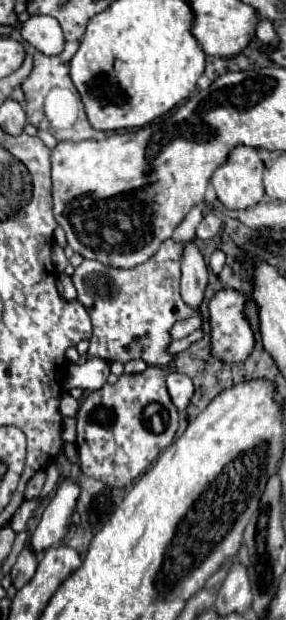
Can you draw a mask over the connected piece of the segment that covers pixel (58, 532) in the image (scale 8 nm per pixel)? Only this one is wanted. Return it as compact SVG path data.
M63 476L61 484L57 486L55 496L47 502L41 514L41 520L35 532L31 534L33 552L43 552L45 548L59 542L67 534L77 498L79 498L79 484L73 482L69 476Z

